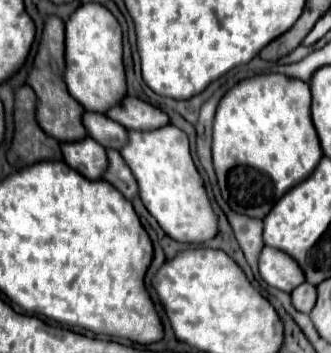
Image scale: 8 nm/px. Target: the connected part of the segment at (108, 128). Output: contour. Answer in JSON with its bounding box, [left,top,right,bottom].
[83,111,127,149]

